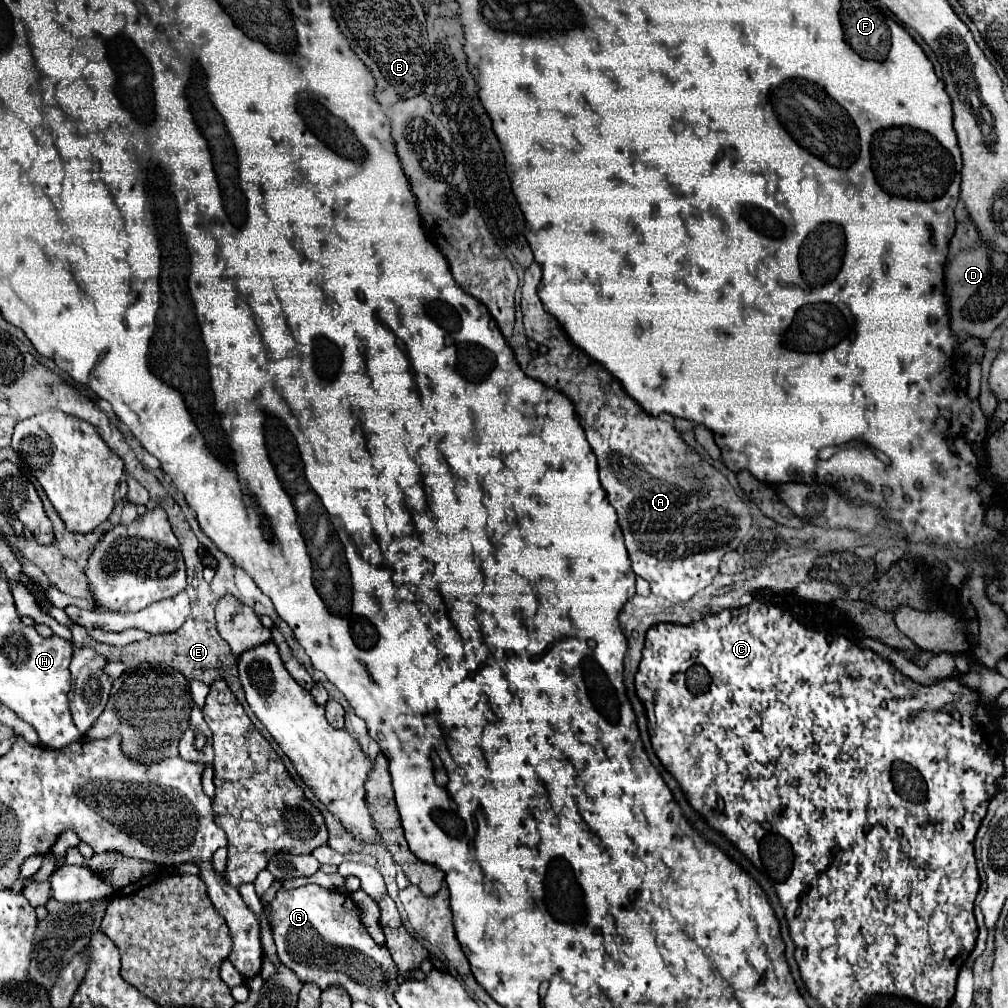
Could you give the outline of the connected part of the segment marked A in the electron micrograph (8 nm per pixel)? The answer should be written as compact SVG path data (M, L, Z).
M532 263L526 269L520 307L524 315L526 335L534 339L536 343L546 345L548 353L540 355L538 359L532 359L528 363L526 375L532 379L540 379L542 383L546 383L548 387L554 387L556 391L564 393L572 401L576 415L584 427L586 439L594 455L598 457L600 483L608 493L610 505L618 513L618 525L624 533L624 543L626 543L634 573L638 577L644 577L650 583L654 595L660 595L668 599L670 603L684 603L692 599L694 593L698 593L700 589L712 583L724 553L736 549L740 541L744 539L744 535L750 531L752 517L750 517L748 505L736 495L734 487L718 469L714 469L708 461L696 455L680 439L680 435L674 431L672 415L662 413L654 417L646 413L632 397L626 395L622 385L600 363L590 359L574 343L568 341L558 321L544 311L542 301L536 295L540 275L542 275L542 269L538 263Z

